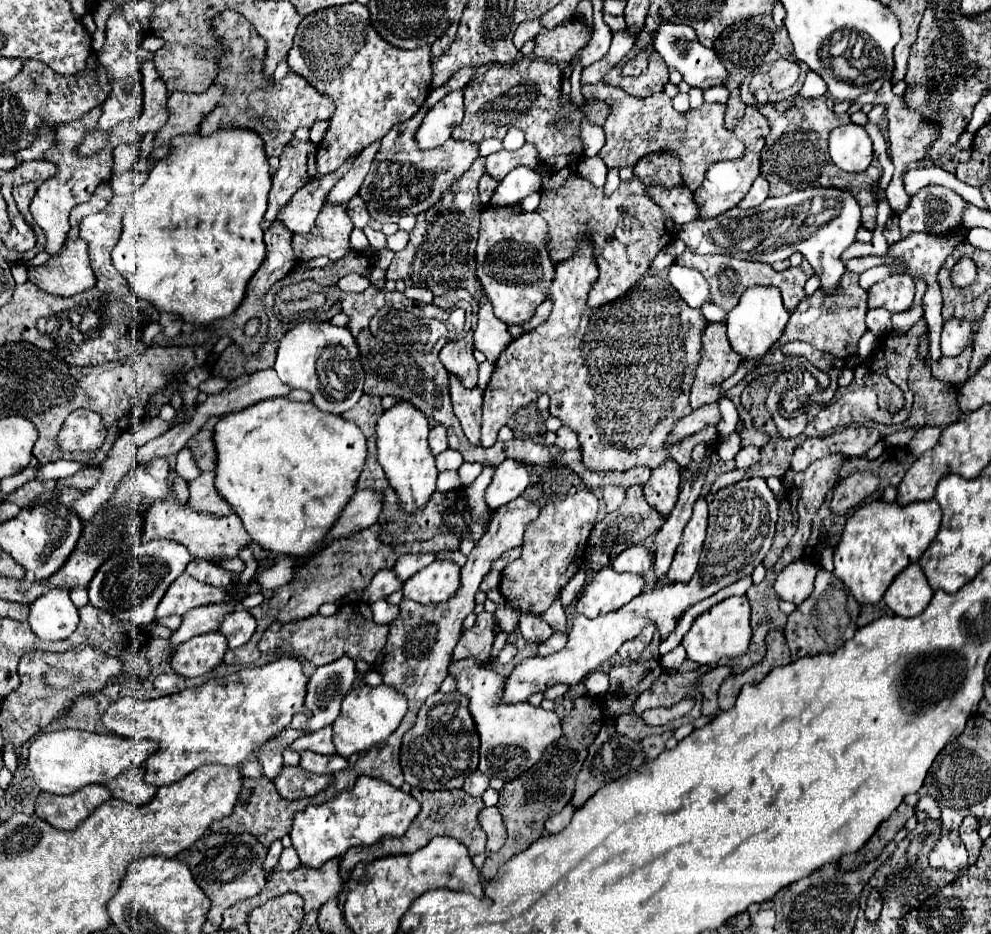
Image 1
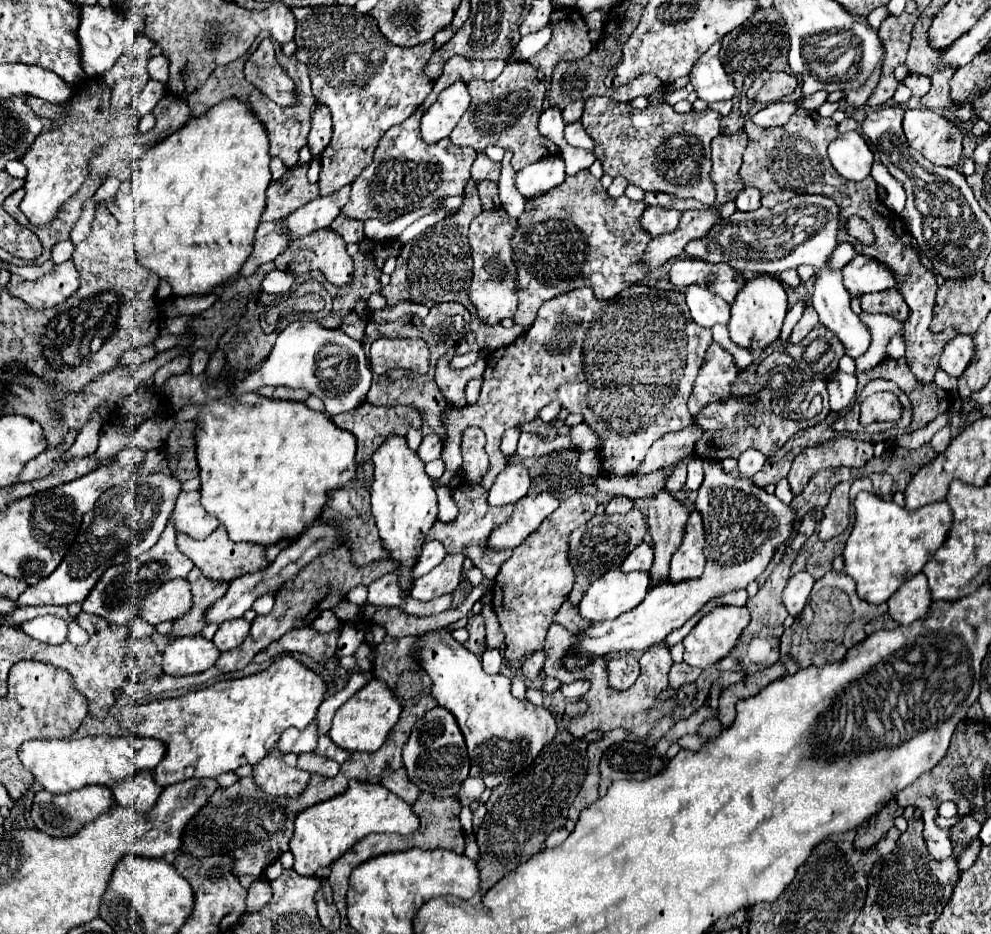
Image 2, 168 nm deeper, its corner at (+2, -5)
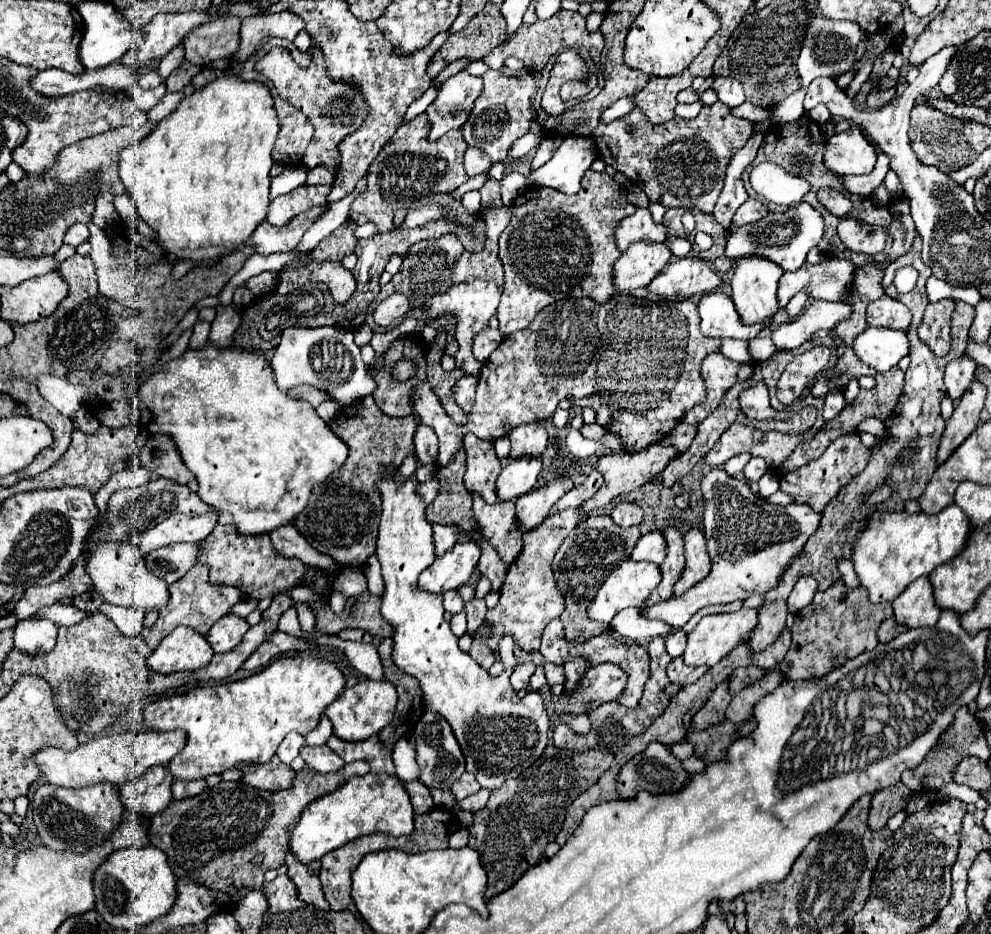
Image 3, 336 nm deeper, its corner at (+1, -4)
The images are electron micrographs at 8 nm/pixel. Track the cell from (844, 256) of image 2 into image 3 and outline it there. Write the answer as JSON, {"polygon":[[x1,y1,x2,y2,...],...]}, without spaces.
{"polygon":[[799,291,799,295,795,295,795,297,787,303,787,307,785,307,787,315,789,315,791,319,797,317,797,315,805,309,805,303,807,303,807,291]]}

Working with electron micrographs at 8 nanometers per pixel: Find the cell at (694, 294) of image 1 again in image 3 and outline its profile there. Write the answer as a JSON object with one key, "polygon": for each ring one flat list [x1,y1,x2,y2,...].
{"polygon":[[709,293,709,295,703,295,701,301,697,303,697,309,699,309,699,327,705,335,709,337,733,337,733,339,753,339,761,329,765,329,769,325,769,321,761,323,761,325,743,325,735,307,733,307,733,301,729,295,725,293]]}

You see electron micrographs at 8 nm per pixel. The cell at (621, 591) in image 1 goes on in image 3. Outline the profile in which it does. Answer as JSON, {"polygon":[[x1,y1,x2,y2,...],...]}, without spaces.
{"polygon":[[623,561,615,571,611,571,611,575,607,577,607,581,601,585,601,589,597,591,597,595,593,597,591,605,587,607,587,615,593,621,601,621,605,625,611,623,611,619,627,609,627,607,643,607,645,599,649,597,649,593,659,585,661,581,661,573,659,567,655,563,647,563,647,561]]}

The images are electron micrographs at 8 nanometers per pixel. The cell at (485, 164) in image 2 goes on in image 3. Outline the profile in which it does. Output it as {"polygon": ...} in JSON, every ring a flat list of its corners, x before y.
{"polygon":[[469,147,465,153,465,171,469,177,481,175,491,167,491,159,487,159,487,155,475,147]]}

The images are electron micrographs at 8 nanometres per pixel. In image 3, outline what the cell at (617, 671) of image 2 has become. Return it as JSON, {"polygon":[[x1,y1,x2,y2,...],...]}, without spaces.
{"polygon":[[615,663,589,667,575,695,561,695,555,703,555,713,587,713,591,707,613,701,623,695,627,673]]}

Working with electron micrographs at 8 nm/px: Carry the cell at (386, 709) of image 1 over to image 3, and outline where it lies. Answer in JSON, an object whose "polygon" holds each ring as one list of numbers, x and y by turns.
{"polygon":[[365,679,357,683,351,689,345,689,327,709,325,715,333,723,333,733,343,739,343,741,365,741,373,735,377,735,383,727,387,727,393,721,397,707,397,691,395,685,381,679,381,681,371,681]]}

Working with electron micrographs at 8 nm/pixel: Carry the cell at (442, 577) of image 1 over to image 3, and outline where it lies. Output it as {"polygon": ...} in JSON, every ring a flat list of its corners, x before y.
{"polygon":[[471,541,457,543,419,575,419,589,429,593,445,593,449,589,463,587,469,581,479,555,479,545]]}

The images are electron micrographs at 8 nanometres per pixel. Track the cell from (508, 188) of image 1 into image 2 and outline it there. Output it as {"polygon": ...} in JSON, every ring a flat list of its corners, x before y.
{"polygon":[[546,156,526,170,516,172,516,188,524,198,536,198,548,190,560,186,566,180,566,168,562,156]]}

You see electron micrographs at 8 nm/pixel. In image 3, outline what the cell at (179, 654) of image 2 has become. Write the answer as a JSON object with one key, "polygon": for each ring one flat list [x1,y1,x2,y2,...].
{"polygon":[[177,627,161,645,149,655,147,665,163,675,175,671,195,671,205,667,213,657,213,649,205,635,195,633,191,627]]}

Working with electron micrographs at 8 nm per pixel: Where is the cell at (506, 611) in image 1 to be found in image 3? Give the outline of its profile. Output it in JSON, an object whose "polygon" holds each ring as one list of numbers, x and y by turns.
{"polygon":[[483,623,479,627,479,633,473,637,473,645,471,645,471,651,469,655,483,667,483,669,489,669,493,663,495,663,495,651,491,651,487,647,487,641,489,641,489,635,491,635,491,623]]}

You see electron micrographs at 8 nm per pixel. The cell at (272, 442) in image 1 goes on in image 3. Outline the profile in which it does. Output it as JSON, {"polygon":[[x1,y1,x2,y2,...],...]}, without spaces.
{"polygon":[[205,345,203,349,187,349,179,359,169,361,167,365,163,365,159,371,155,371,149,381,145,381,135,397,135,405,137,409,149,409,151,417,153,417,153,427,157,433,169,435,173,437,187,469,195,475,197,483,199,483,199,497,213,509,223,511,233,515,233,523,239,531,239,535,263,535,263,533,271,533,281,525,289,525,293,523,295,515,299,515,311,495,311,489,315,485,325,483,335,471,339,471,343,467,343,463,347,461,347,447,345,443,329,429,329,425,315,413,315,409,307,403,307,401,297,401,297,399,289,399,283,391,277,389,275,379,273,379,273,371,269,367,269,361,263,353,259,351,237,351,237,349,219,349,215,345]]}

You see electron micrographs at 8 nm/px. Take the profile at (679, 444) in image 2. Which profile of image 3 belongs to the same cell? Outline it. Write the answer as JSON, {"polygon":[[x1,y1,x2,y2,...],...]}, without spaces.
{"polygon":[[655,443,651,447,647,447,645,451,637,451,637,453,629,453,629,451,621,451,621,453,615,453,615,455,605,455,597,461,597,469,603,473,605,477,605,483,603,487,589,499,581,505,581,509,585,511,585,515,597,507,603,507,607,505,609,501,613,501,615,497,623,495,623,493,631,493,635,489,639,489,643,483,651,481,655,477,655,473,663,471,663,467,675,459,679,453,675,451,675,447,671,445,663,445,663,443]]}

